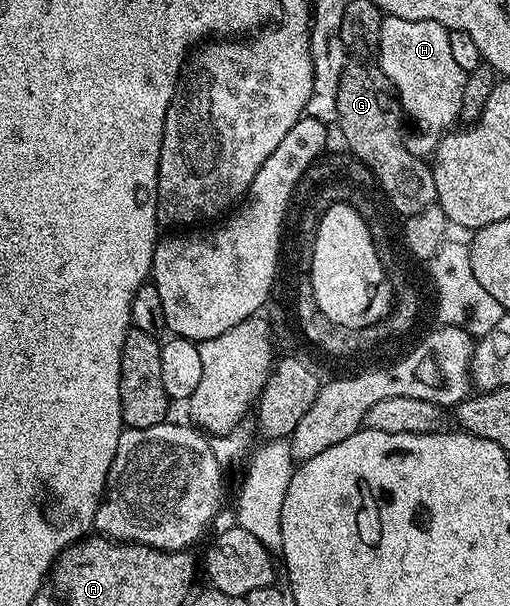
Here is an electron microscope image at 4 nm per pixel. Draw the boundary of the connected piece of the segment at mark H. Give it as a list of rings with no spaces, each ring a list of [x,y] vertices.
[[[385,16],[381,22],[376,59],[381,60],[380,75],[393,83],[397,98],[406,117],[413,119],[417,133],[408,137],[411,154],[428,157],[436,149],[445,133],[458,123],[463,106],[463,86],[467,73],[459,70],[451,54],[449,29],[439,22],[420,20],[411,22],[407,18]]]

